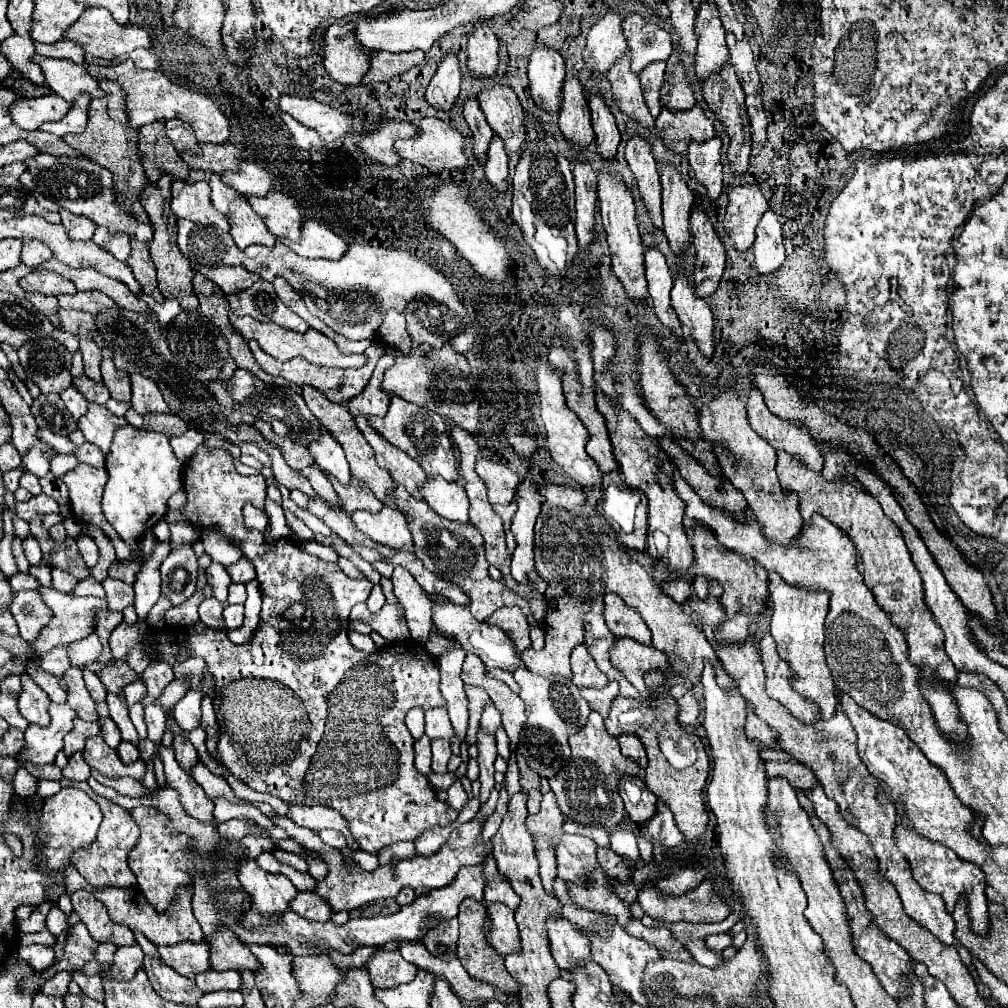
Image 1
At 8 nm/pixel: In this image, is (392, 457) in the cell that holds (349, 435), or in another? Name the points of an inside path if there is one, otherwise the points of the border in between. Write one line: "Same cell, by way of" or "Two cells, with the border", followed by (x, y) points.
Two cells, with the border (355, 418), (359, 431), (361, 431), (367, 443), (373, 448), (377, 465), (386, 472), (389, 472), (396, 484)

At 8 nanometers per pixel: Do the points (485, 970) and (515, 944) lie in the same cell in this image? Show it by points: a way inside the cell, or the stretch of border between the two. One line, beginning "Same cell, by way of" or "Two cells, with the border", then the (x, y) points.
Two cells, with the border (486, 904), (488, 909), (487, 939), (495, 948), (495, 951), (504, 956)

